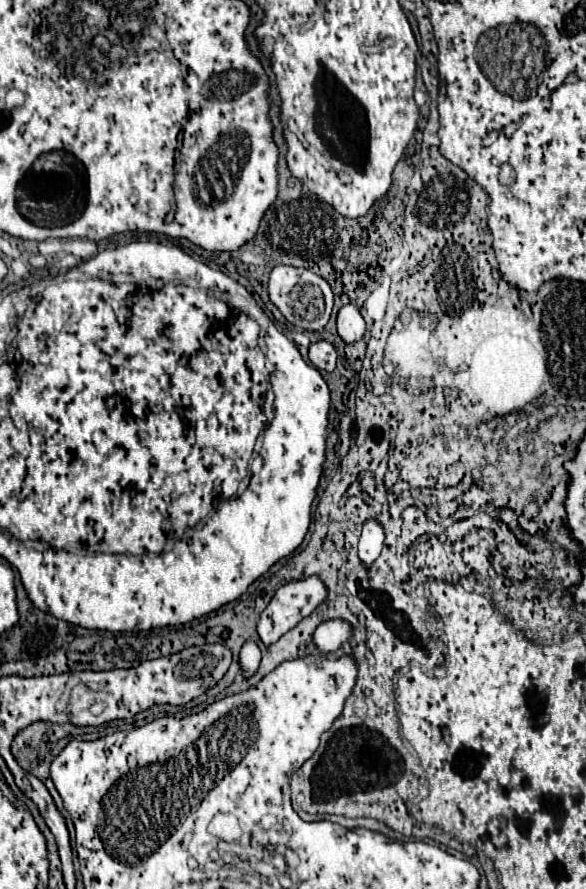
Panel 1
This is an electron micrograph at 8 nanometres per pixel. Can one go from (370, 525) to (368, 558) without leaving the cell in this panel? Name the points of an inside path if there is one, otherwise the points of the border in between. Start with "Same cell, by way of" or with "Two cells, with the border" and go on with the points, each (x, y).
Same cell, by way of (374, 537), (369, 557)

